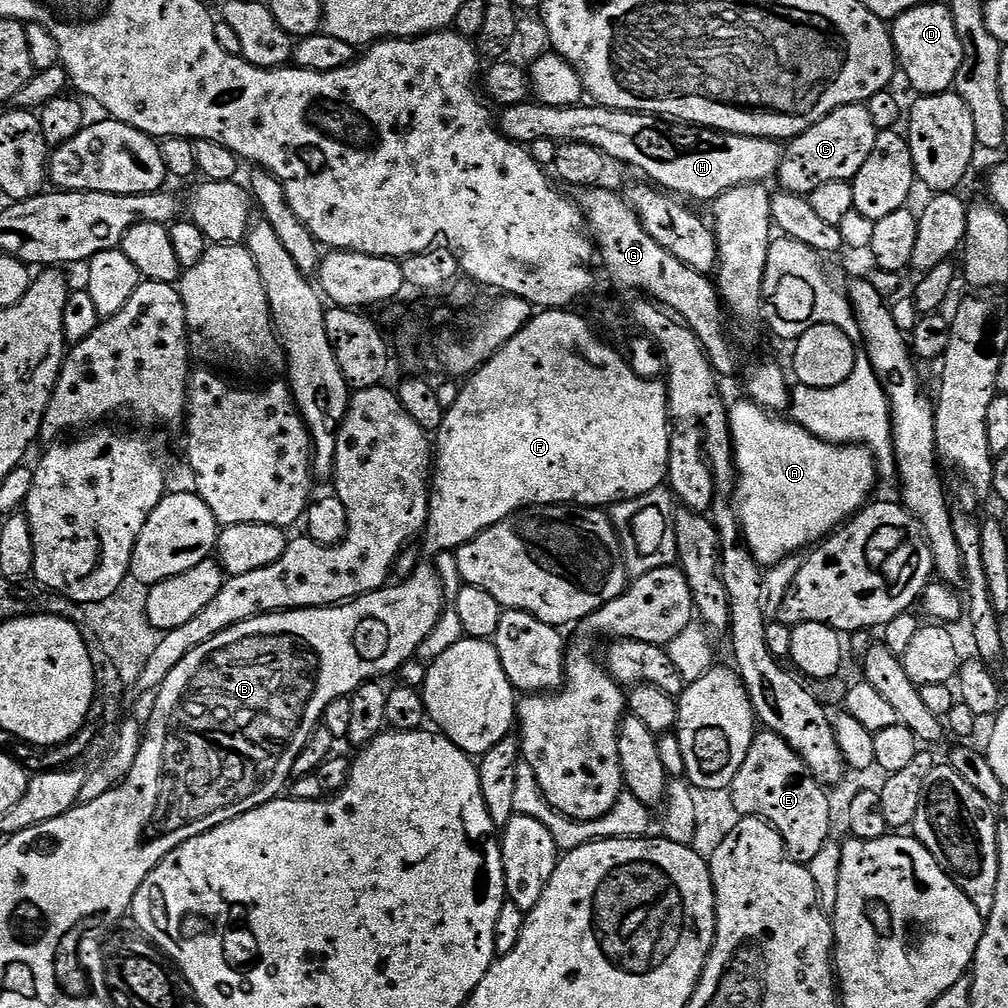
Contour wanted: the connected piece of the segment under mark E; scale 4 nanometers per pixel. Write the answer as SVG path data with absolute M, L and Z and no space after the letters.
M767 730L757 731L750 750L746 754L746 762L742 762L742 770L738 770L730 791L738 814L742 818L759 816L761 820L767 820L769 824L774 825L778 834L784 839L788 855L799 864L808 866L833 835L831 834L832 804L824 793L827 792L825 785L812 777L812 773L804 765L803 758L778 734Z

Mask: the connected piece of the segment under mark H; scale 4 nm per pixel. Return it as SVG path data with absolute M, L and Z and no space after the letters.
M539 102L510 106L499 113L498 127L508 140L525 146L538 142L538 138L550 138L565 144L589 144L603 152L609 161L621 160L622 163L629 164L630 167L645 172L653 185L689 201L711 202L734 186L771 181L771 176L773 179L779 173L784 157L784 148L775 140L713 132L711 128L669 122L642 112L620 112L617 108L599 106L584 107L559 108Z

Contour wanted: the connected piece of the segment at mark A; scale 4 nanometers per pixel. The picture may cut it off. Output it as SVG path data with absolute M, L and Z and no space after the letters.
M741 398L728 408L732 458L736 461L734 507L743 543L762 566L782 562L786 557L803 553L809 546L823 541L869 503L871 496L868 495L878 481L876 457L863 444L831 444L828 440L811 436L791 419L780 419L784 418L760 408L747 398Z

